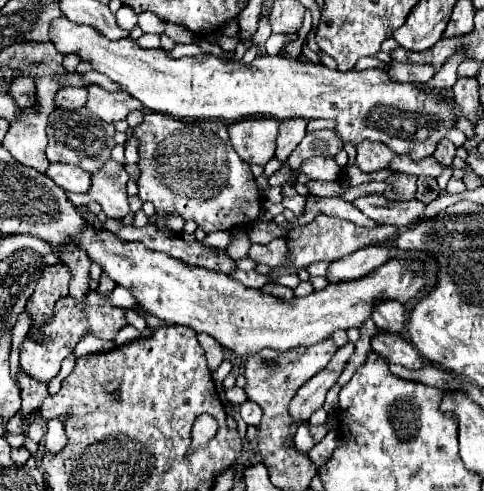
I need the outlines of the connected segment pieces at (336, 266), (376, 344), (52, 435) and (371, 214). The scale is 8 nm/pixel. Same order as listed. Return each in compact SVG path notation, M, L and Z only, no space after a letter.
M366 246L360 248L358 252L352 252L350 256L344 256L342 260L334 260L328 266L326 280L330 284L338 282L348 282L348 280L358 280L372 272L374 268L382 266L388 262L388 250L380 246Z
M380 330L378 336L374 336L370 342L372 342L372 350L382 358L386 358L390 364L402 364L404 368L410 370L418 370L424 366L416 348L398 334Z
M54 418L46 424L46 438L44 438L44 448L52 454L58 454L62 452L62 448L66 446L68 438L66 438L66 432L64 432L64 426L62 426L62 418Z
M370 194L370 196L360 196L352 202L362 214L368 218L380 222L380 224L392 224L398 228L408 228L412 226L426 204L420 200L410 200L410 202L396 202L390 204L382 194Z

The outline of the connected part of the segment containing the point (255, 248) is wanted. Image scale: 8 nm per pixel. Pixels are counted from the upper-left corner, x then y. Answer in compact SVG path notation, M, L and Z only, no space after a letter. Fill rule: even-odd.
M272 240L270 244L252 244L250 246L250 258L268 264L272 268L282 266L282 260L286 260L286 240Z

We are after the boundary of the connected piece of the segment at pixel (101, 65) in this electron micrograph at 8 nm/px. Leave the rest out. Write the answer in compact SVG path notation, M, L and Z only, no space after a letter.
M64 16L52 20L50 24L50 42L56 46L56 50L64 56L76 54L82 62L90 62L92 70L106 74L112 82L120 86L122 92L128 92L130 96L138 98L150 112L168 114L182 120L226 120L236 122L250 116L270 116L276 120L288 120L288 118L304 118L304 120L334 120L334 130L342 138L342 142L358 144L366 138L386 144L396 154L412 156L414 160L432 156L438 142L448 134L450 128L454 128L454 122L458 120L458 110L454 106L454 100L448 94L442 92L426 92L420 86L414 84L400 84L390 78L386 70L372 68L372 70L330 70L324 64L312 64L312 62L298 62L284 56L258 56L250 64L242 64L240 60L224 62L222 58L214 54L200 54L200 56L182 56L172 58L166 50L154 48L146 50L136 44L132 38L120 38L120 40L108 40L102 36L96 28L74 24L66 20Z

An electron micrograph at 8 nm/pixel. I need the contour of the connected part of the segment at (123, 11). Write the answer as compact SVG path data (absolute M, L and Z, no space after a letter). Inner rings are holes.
M120 8L118 10L118 14L116 14L116 22L118 22L118 26L120 28L124 28L124 30L132 30L136 24L138 24L138 16L136 16L136 12L132 10L132 8Z

